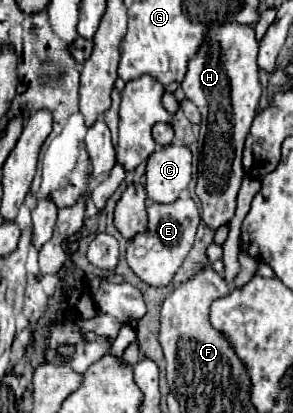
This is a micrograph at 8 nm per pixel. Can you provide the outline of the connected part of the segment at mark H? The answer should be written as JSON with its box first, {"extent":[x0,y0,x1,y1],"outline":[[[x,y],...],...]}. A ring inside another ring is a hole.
{"extent":[182,22,262,228],"outline":[[[224,22],[218,30],[208,30],[196,56],[188,62],[182,90],[192,100],[200,114],[200,136],[198,136],[198,182],[196,194],[202,204],[202,220],[210,228],[228,224],[236,210],[236,194],[244,178],[242,152],[256,116],[262,84],[258,78],[258,40],[254,24]]]}

